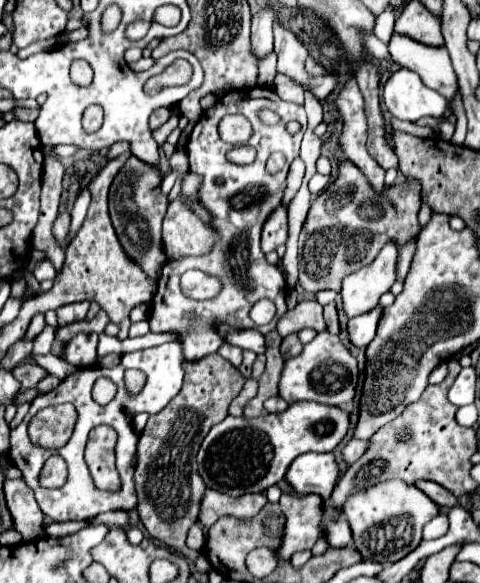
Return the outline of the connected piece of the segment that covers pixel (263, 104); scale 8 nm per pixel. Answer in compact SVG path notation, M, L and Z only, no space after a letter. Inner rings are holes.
M254 87L250 91L232 91L224 99L218 99L214 107L202 113L200 121L190 133L188 139L188 157L190 157L190 171L200 173L204 177L202 185L202 205L212 213L214 217L214 229L220 231L222 239L214 253L206 257L184 257L180 261L166 261L162 267L162 277L156 287L156 295L150 301L150 329L154 333L174 333L180 337L184 359L194 363L198 359L204 359L212 353L216 353L224 345L224 337L218 333L218 323L226 323L232 329L258 329L260 333L268 333L276 327L278 319L286 313L286 277L280 267L268 265L264 259L264 253L260 249L260 233L266 223L266 219L282 205L284 189L286 189L286 177L290 163L300 155L300 141L302 135L288 135L286 123L298 121L302 127L306 127L306 111L304 105L290 103L278 99L278 93L268 87ZM260 109L272 109L280 115L280 123L276 125L264 125L258 119ZM226 113L242 113L250 119L254 135L250 137L248 145L256 149L256 159L248 165L236 165L228 161L228 151L234 147L230 143L224 143L218 135L218 121ZM274 151L282 151L286 163L280 171L270 173L268 171L268 159ZM240 173L240 175L238 175ZM188 269L200 269L206 271L218 279L222 279L224 289L218 297L208 301L194 301L184 295L178 295L178 279ZM260 299L270 299L276 305L276 315L270 321L270 325L256 327L252 319L248 317L252 305ZM184 313L196 313L198 323L184 325ZM184 329L190 329L192 333L182 333Z

